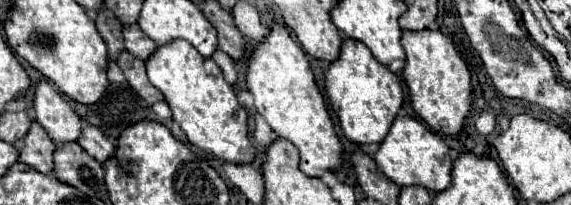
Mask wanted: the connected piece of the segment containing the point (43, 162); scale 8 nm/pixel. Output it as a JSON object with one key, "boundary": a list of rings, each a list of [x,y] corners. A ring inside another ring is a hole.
{"boundary":[[[38,122],[32,124],[30,132],[20,140],[18,148],[20,148],[20,162],[32,166],[42,174],[52,172],[52,154],[56,152],[56,146]]]}

